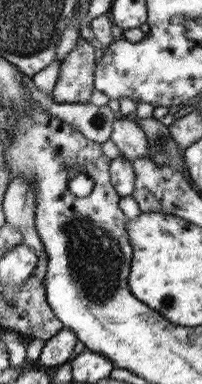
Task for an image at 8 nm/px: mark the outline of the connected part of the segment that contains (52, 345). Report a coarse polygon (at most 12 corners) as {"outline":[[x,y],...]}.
{"outline":[[62,328],[42,345],[37,358],[45,368],[67,363],[75,334]]}

